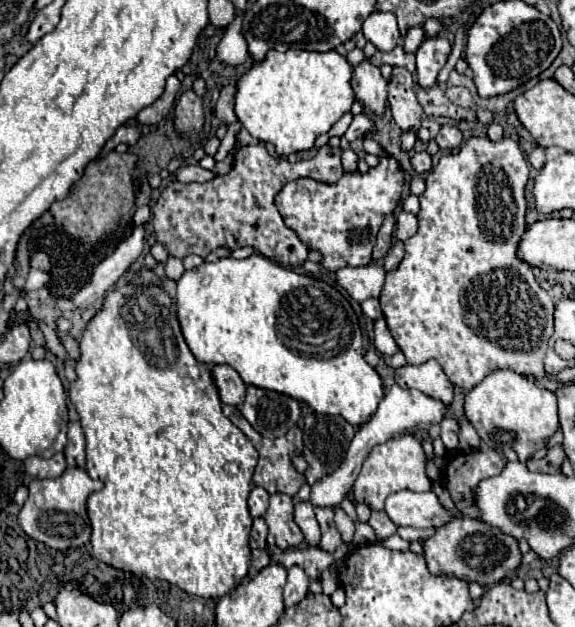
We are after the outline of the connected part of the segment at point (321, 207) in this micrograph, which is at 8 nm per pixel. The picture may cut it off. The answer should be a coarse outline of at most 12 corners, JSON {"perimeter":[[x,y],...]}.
{"perimeter":[[382,155],[336,185],[286,183],[284,223],[330,271],[372,261],[404,177]]}

